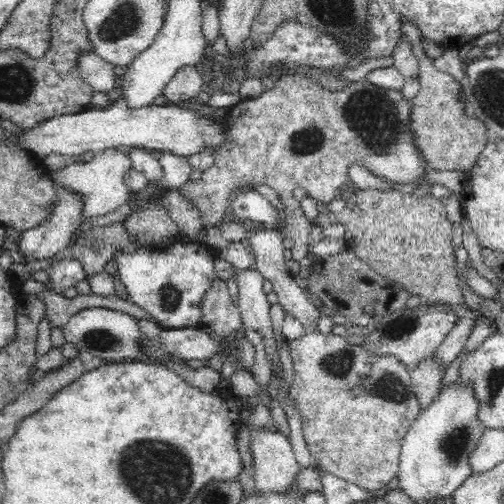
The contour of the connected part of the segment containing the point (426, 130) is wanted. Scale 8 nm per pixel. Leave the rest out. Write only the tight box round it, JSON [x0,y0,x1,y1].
[401,17,491,174]

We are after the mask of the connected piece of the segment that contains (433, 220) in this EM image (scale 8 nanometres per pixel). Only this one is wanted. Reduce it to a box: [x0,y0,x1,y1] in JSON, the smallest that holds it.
[335,189,470,322]

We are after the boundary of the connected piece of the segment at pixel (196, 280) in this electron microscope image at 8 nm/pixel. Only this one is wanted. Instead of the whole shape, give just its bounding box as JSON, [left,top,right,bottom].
[115,239,217,329]

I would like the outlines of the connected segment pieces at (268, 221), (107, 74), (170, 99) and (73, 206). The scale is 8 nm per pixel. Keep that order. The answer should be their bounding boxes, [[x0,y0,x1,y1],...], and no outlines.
[[230,188,282,228],[77,51,116,94],[162,65,202,104],[17,187,82,262]]

